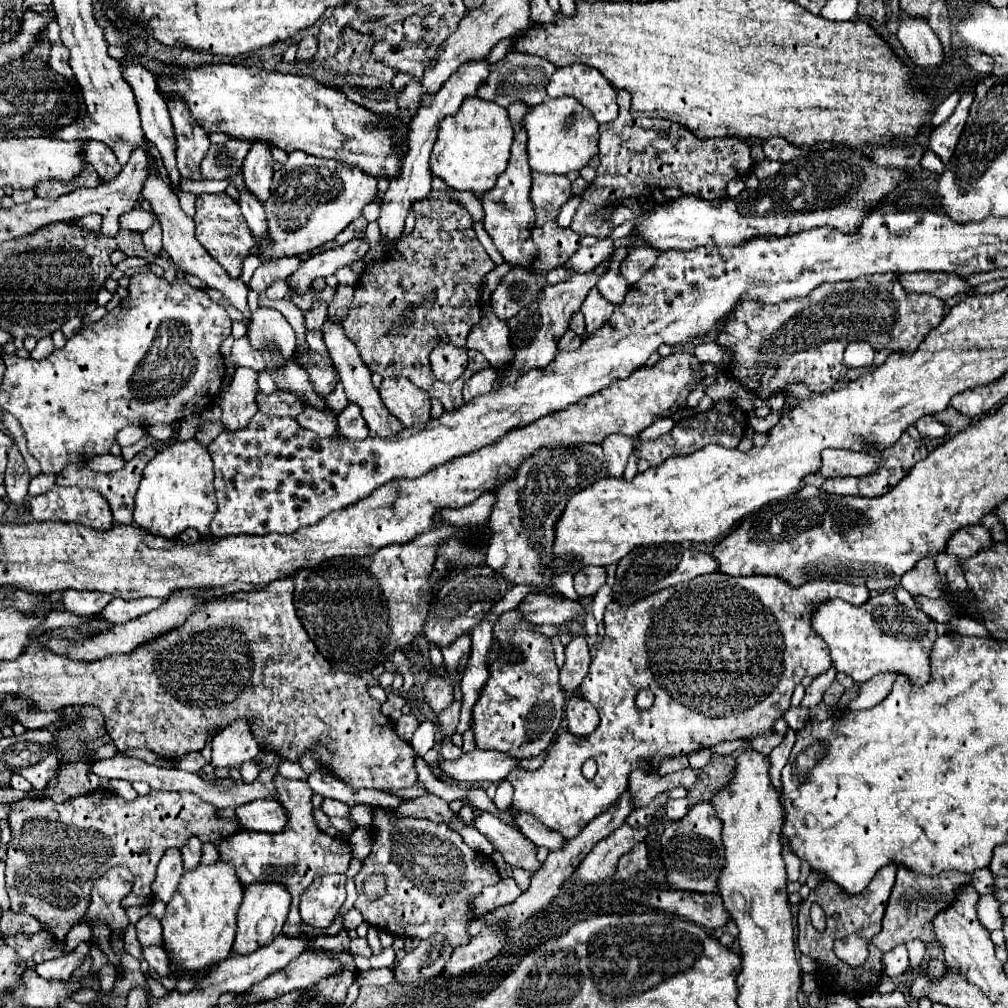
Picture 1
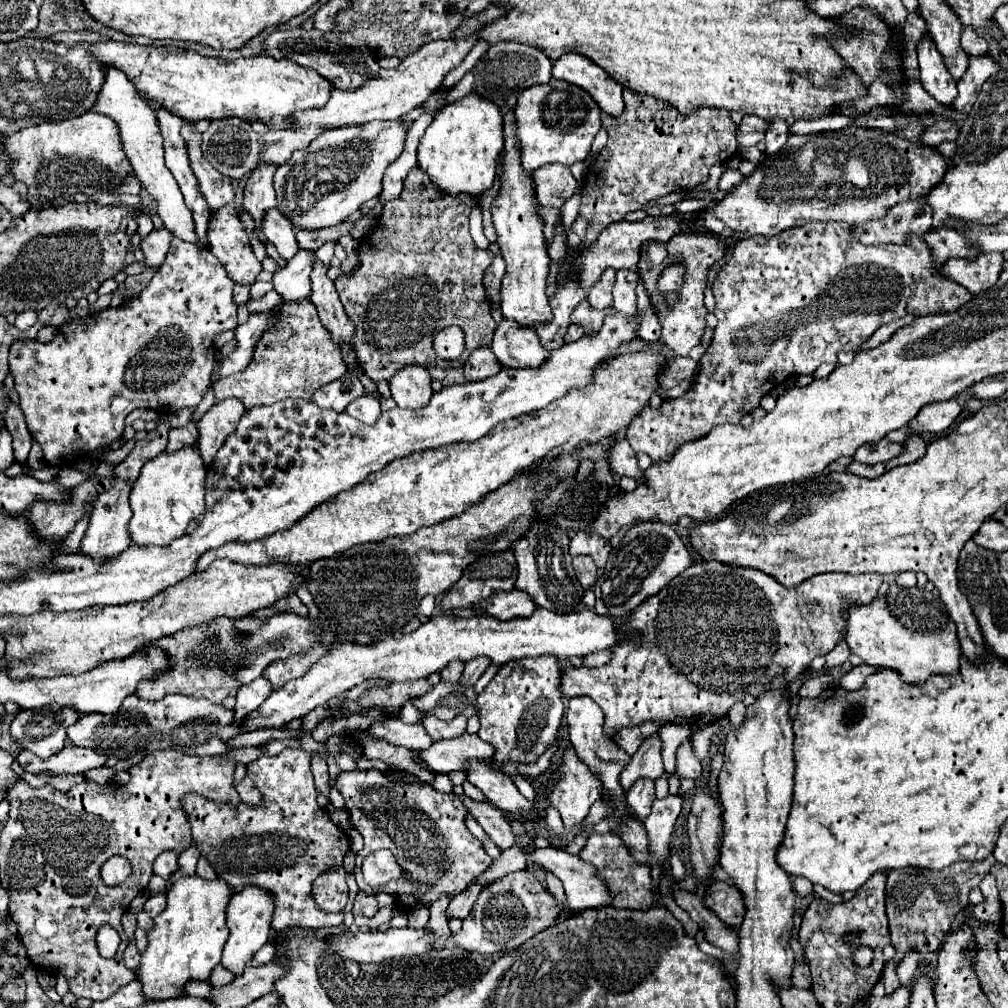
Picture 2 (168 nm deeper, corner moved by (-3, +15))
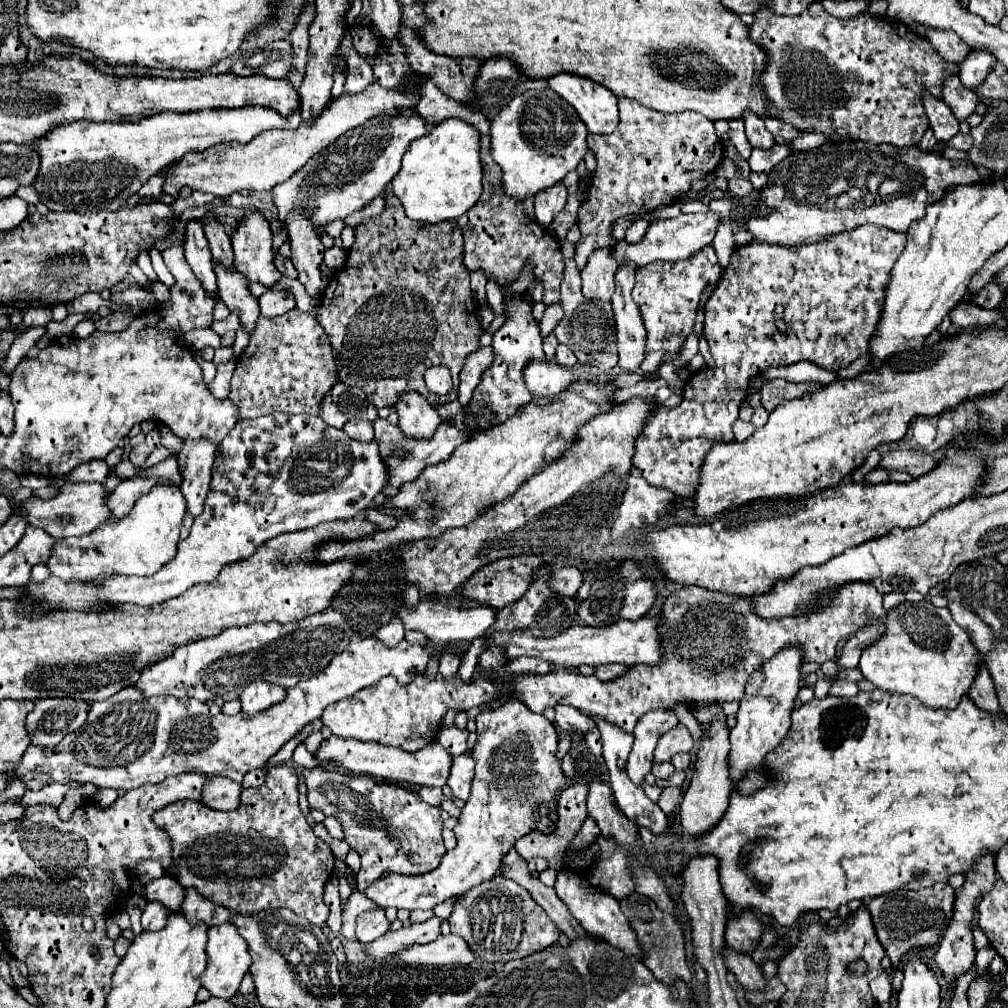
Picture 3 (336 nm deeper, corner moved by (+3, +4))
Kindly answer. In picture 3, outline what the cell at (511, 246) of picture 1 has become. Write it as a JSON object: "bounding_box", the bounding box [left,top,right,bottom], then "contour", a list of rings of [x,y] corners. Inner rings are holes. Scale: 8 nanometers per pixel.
{"bounding_box":[469,297,545,427],"contour":[[[511,297],[505,299],[505,317],[507,321],[503,323],[503,327],[493,335],[493,363],[487,367],[487,371],[481,377],[481,383],[475,387],[471,403],[469,403],[469,411],[479,419],[483,417],[483,411],[489,409],[495,417],[485,425],[485,427],[493,427],[495,423],[503,423],[503,419],[515,415],[515,411],[527,403],[531,403],[535,397],[533,393],[527,389],[525,381],[523,381],[523,369],[531,363],[531,361],[545,361],[545,353],[543,353],[543,341],[539,335],[539,323],[533,319],[531,315],[531,303],[523,297]]]}

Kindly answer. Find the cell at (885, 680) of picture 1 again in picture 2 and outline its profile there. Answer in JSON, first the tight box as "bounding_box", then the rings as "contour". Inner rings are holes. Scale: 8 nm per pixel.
{"bounding_box":[839,664,877,690],"contour":[[[859,664],[859,666],[855,666],[849,674],[845,674],[845,676],[839,680],[839,686],[843,686],[845,690],[857,690],[857,688],[861,688],[863,682],[865,682],[871,674],[875,674],[875,672],[877,672],[875,666]]]}

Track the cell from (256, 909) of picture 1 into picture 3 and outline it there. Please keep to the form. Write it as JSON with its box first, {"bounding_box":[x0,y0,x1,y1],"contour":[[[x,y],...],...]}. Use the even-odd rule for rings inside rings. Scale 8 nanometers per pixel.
{"bounding_box":[201,923,251,999],"contour":[[[229,923],[209,929],[207,935],[209,935],[209,941],[207,941],[205,953],[207,953],[209,961],[207,961],[207,969],[201,975],[201,985],[215,997],[231,999],[231,997],[235,997],[239,983],[241,983],[243,975],[247,973],[247,967],[251,965],[251,955],[247,955],[247,943],[243,943],[243,937]]]}

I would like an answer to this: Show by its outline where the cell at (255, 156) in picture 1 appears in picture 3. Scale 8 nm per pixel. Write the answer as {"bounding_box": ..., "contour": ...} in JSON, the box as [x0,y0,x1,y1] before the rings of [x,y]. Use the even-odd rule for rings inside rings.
{"bounding_box":[231,213,281,287],"contour":[[[251,213],[239,225],[231,241],[235,249],[235,267],[247,277],[247,281],[273,287],[281,279],[281,273],[273,265],[271,229],[259,213]]]}

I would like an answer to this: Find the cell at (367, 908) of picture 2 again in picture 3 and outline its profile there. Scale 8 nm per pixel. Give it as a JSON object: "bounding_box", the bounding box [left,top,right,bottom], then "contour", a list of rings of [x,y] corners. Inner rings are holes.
{"bounding_box":[357,909,391,943],"contour":[[[371,909],[359,915],[357,919],[357,941],[359,943],[369,943],[381,935],[387,933],[391,921],[385,917],[383,909]]]}

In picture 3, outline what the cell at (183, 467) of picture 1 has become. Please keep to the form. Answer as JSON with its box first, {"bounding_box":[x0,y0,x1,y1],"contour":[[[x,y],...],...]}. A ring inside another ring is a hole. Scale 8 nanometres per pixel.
{"bounding_box":[45,487,185,587],"contour":[[[155,487],[155,491],[143,495],[135,503],[129,515],[121,519],[109,517],[89,535],[59,539],[45,565],[53,577],[59,577],[65,583],[77,581],[97,587],[111,575],[149,577],[175,557],[183,515],[185,503],[181,491],[177,487]]]}

